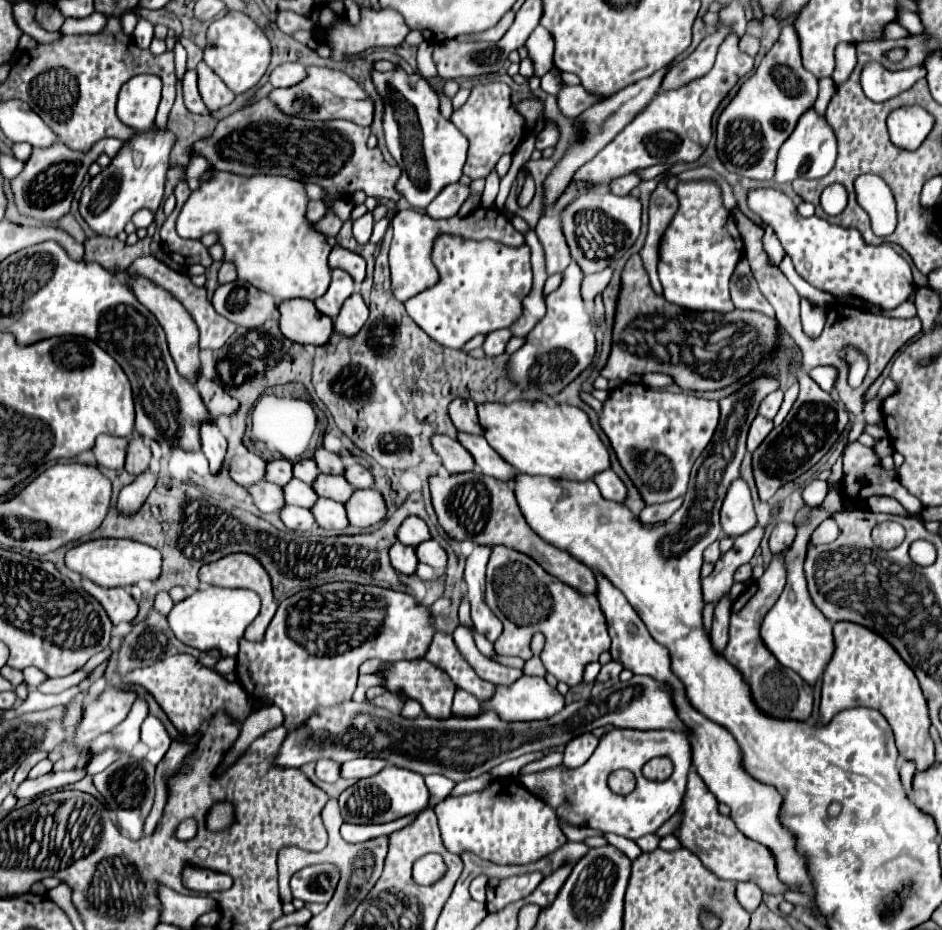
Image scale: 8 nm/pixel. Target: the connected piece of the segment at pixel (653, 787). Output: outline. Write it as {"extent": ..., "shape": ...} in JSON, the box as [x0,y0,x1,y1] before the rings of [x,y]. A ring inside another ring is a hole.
{"extent":[518,728,690,840],"shape":[[[614,728],[612,732],[602,736],[596,752],[584,766],[574,770],[558,766],[554,770],[546,770],[538,774],[524,774],[518,778],[518,782],[532,792],[534,788],[544,790],[542,800],[558,812],[560,820],[566,820],[574,826],[590,826],[600,832],[614,832],[624,838],[636,840],[646,834],[654,834],[680,808],[686,792],[688,754],[690,754],[690,742],[688,736],[684,736],[684,732]],[[656,756],[668,756],[674,764],[674,774],[664,782],[644,780],[642,776],[642,766]],[[620,768],[626,768],[636,776],[636,790],[626,798],[616,796],[606,782],[608,776]]]}

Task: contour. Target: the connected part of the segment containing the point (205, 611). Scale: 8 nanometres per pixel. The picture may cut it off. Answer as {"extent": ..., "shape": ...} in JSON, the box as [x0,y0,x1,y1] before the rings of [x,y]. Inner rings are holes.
{"extent":[168,586,260,656],"shape":[[[210,586],[206,590],[196,590],[186,600],[174,604],[168,614],[168,624],[178,640],[198,650],[218,650],[222,656],[236,656],[238,642],[246,626],[258,616],[260,598],[252,590],[230,590]]]}

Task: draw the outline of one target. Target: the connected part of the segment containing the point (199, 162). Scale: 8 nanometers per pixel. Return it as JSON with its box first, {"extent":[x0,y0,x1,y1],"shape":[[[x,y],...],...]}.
{"extent":[186,156,208,191],"shape":[[[193,156],[190,158],[186,175],[187,183],[192,191],[195,191],[199,188],[199,176],[202,175],[204,170],[208,168],[208,161],[204,161],[203,157]]]}

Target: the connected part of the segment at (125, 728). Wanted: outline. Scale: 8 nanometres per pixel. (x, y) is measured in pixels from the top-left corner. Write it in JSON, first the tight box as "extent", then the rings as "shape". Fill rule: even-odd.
{"extent":[91,698,148,760],"shape":[[[138,698],[134,702],[134,706],[130,708],[124,722],[120,722],[114,730],[92,740],[91,754],[96,754],[104,748],[116,748],[116,750],[120,750],[136,760],[144,760],[148,754],[148,748],[140,740],[140,726],[142,726],[146,716],[148,716],[148,702],[144,698]]]}

